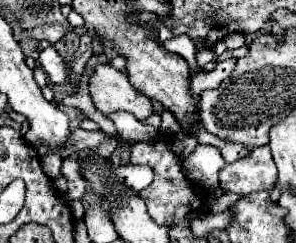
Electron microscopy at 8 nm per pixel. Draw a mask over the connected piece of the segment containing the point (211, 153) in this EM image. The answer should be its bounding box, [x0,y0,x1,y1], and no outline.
[183,145,225,187]

